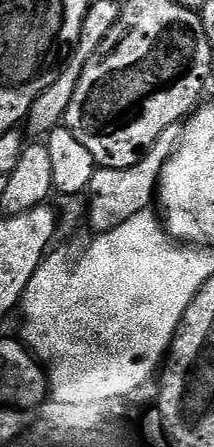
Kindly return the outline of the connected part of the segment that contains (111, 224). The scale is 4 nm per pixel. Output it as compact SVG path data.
M172 124L155 138L151 147L146 148L145 155L140 162L130 168L98 168L93 173L87 189L87 224L94 229L94 233L100 234L127 222L135 214L146 211L154 203L157 180L161 177L163 166L167 158L177 148L181 141L183 128L181 124Z

